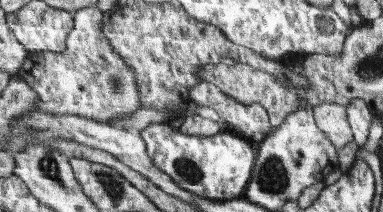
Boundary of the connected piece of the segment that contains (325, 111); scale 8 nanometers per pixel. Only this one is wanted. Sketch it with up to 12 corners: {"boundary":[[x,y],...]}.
{"boundary":[[346,105],[315,106],[320,128],[339,149],[355,139]]}

